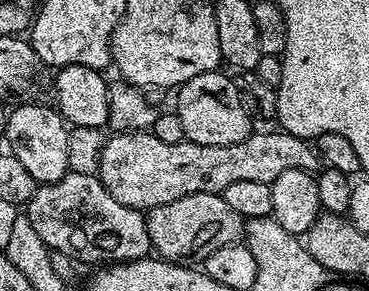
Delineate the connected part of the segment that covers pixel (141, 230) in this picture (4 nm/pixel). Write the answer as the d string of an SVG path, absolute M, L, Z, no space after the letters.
M70 171L59 181L40 184L37 192L28 201L27 214L31 225L35 225L35 233L43 237L50 251L58 256L70 255L81 263L97 263L93 265L130 263L136 259L146 258L151 251L145 215L136 211L134 207L115 201L115 197L111 197L111 193L103 186L97 175L84 175Z

